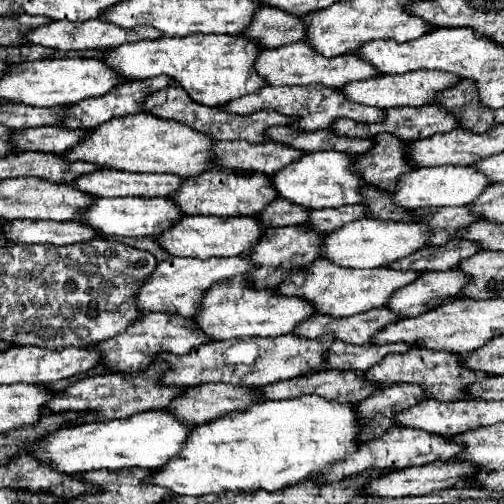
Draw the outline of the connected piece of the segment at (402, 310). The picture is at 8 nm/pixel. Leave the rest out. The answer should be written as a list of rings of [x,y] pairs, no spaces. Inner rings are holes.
[[[456,268],[446,272],[422,272],[416,282],[410,282],[408,286],[396,290],[386,306],[400,318],[418,316],[442,304],[442,300],[458,296],[466,282],[468,276]]]

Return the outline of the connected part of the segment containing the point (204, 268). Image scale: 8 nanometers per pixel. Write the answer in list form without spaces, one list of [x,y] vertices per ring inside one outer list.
[[[170,256],[162,262],[158,262],[156,272],[152,272],[150,278],[146,278],[146,282],[140,286],[140,290],[136,294],[136,306],[142,312],[164,312],[164,314],[178,314],[184,318],[192,318],[198,310],[198,302],[202,300],[204,292],[214,282],[232,278],[234,274],[246,274],[248,270],[254,270],[254,266],[242,256],[208,258],[208,260]]]

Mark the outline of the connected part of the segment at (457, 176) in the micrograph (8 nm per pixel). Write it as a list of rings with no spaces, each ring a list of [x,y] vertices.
[[[436,166],[436,168],[412,168],[410,172],[402,174],[396,182],[396,190],[392,194],[394,204],[406,210],[420,210],[420,208],[444,208],[444,206],[466,206],[474,202],[484,186],[488,186],[488,178],[476,172],[470,166]]]

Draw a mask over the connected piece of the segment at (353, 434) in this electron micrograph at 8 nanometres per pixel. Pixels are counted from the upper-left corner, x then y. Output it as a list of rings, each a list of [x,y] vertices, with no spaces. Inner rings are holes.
[[[304,396],[304,398],[294,398],[294,400],[264,400],[258,402],[256,406],[252,406],[252,410],[244,410],[244,414],[228,414],[228,418],[216,418],[216,422],[206,422],[206,424],[196,424],[192,428],[192,434],[188,436],[188,442],[184,446],[184,450],[172,458],[172,462],[166,462],[164,466],[156,468],[152,476],[146,478],[146,482],[152,482],[156,486],[168,488],[172,494],[188,494],[188,496],[204,496],[204,494],[222,494],[222,492],[252,492],[252,490],[266,490],[266,492],[276,492],[282,490],[284,486],[302,482],[306,478],[310,478],[312,474],[316,474],[318,470],[326,468],[328,464],[334,464],[342,458],[346,458],[348,454],[356,452],[358,448],[358,432],[362,430],[362,424],[358,422],[358,416],[354,412],[354,404],[338,404],[338,402],[328,402],[320,396]]]

